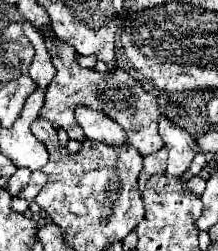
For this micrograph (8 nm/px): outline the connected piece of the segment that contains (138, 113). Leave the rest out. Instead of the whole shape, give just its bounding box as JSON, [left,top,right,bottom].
[39,32,163,154]

